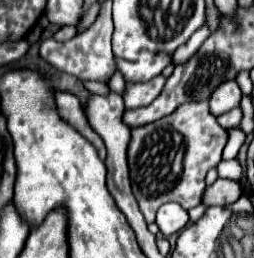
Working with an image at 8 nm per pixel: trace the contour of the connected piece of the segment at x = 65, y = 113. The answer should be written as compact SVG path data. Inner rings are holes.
M58 91L54 95L54 99L56 99L56 105L58 105L60 119L64 119L66 123L70 123L84 139L88 139L96 147L100 159L105 161L107 155L106 147L100 141L100 137L96 137L96 131L92 131L92 127L88 125L86 117L82 113L82 105L80 105L78 97L74 97L72 93L66 93L66 91Z

